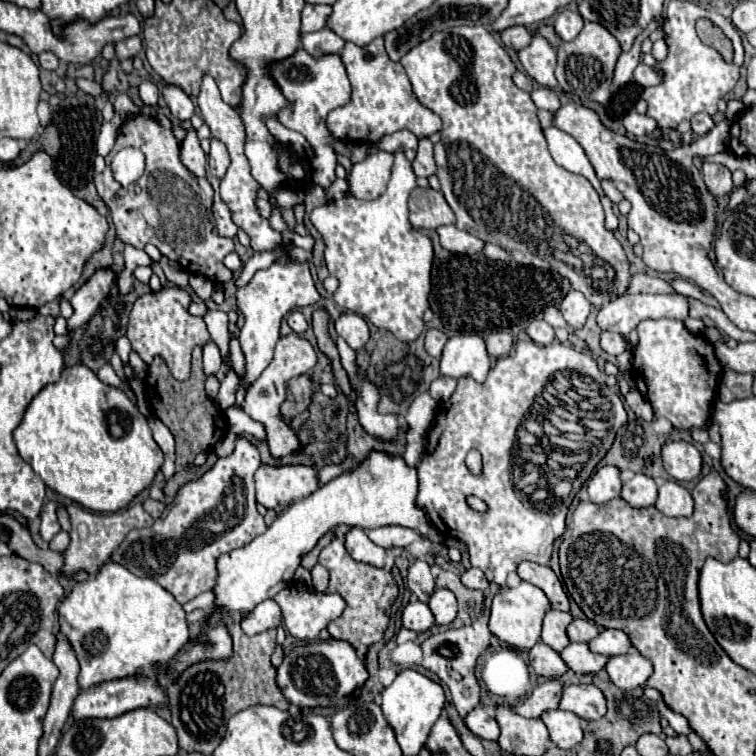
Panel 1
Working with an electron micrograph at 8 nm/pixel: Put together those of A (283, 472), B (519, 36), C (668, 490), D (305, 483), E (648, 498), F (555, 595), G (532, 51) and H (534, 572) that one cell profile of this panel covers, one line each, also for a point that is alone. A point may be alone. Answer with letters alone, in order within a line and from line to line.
A D
B
C
E
F H
G

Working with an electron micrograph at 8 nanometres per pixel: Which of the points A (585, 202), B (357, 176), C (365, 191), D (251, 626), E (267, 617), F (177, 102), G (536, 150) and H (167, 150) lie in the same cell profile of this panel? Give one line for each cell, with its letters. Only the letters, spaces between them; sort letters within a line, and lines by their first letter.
A G
B C
D E
F
H

